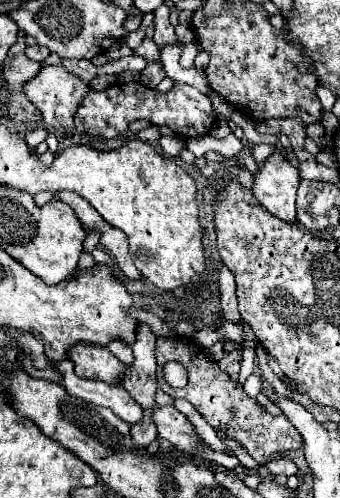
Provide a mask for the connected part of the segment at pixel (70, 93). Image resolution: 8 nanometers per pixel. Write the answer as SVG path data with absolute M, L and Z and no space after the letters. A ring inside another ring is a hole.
M62 65L56 67L42 67L42 71L24 85L24 93L28 99L42 111L44 123L48 129L52 127L72 127L74 113L82 105L84 97L90 93L90 85L66 71Z

